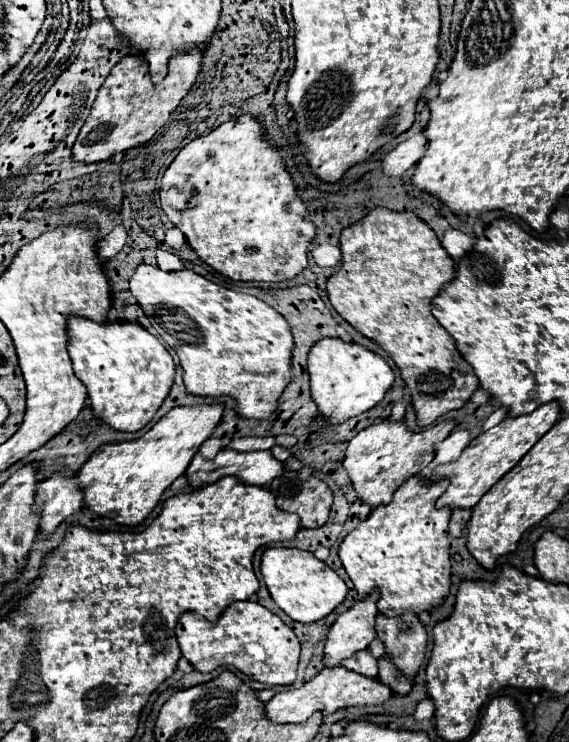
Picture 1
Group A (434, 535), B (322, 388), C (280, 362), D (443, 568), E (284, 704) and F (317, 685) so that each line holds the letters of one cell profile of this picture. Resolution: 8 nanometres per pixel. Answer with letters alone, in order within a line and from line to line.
A D
B
C
E F

